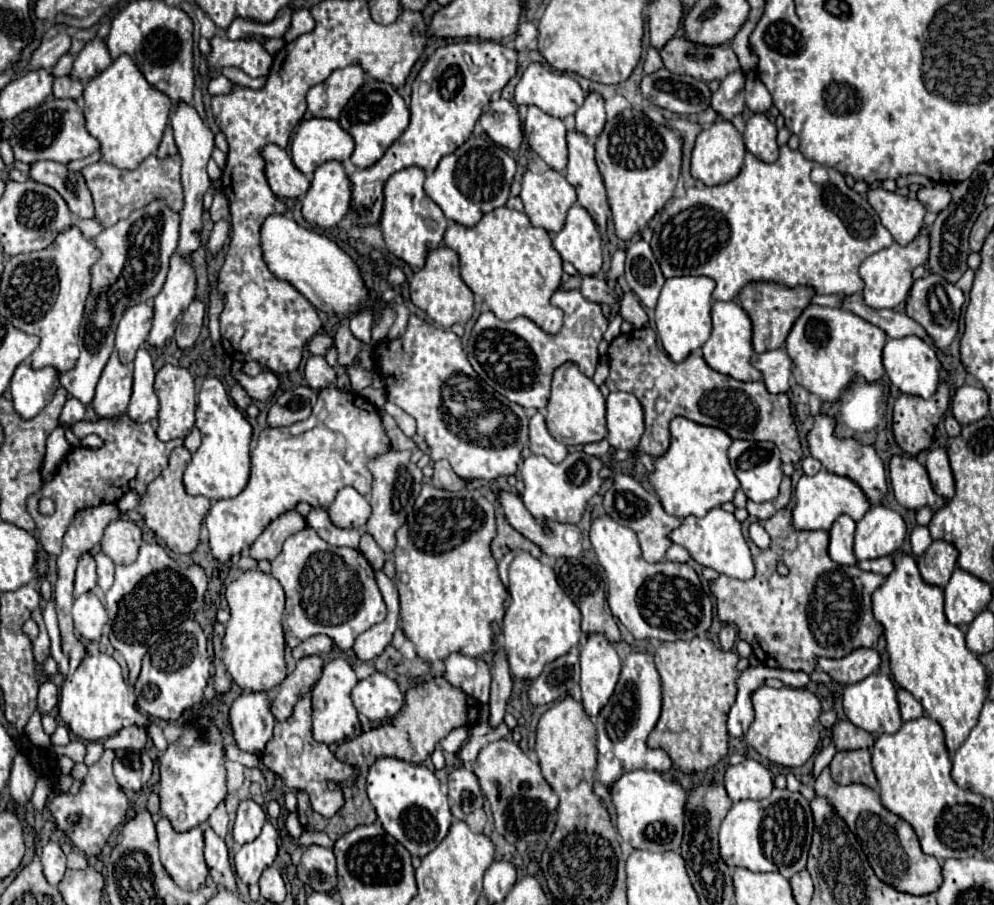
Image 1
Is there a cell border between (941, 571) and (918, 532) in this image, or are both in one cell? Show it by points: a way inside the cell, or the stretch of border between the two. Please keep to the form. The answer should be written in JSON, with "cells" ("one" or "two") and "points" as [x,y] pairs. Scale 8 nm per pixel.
{"cells":"two","points":[[915,557],[923,555],[923,553],[925,553],[925,551],[929,548],[929,545],[931,545],[933,541]]}

